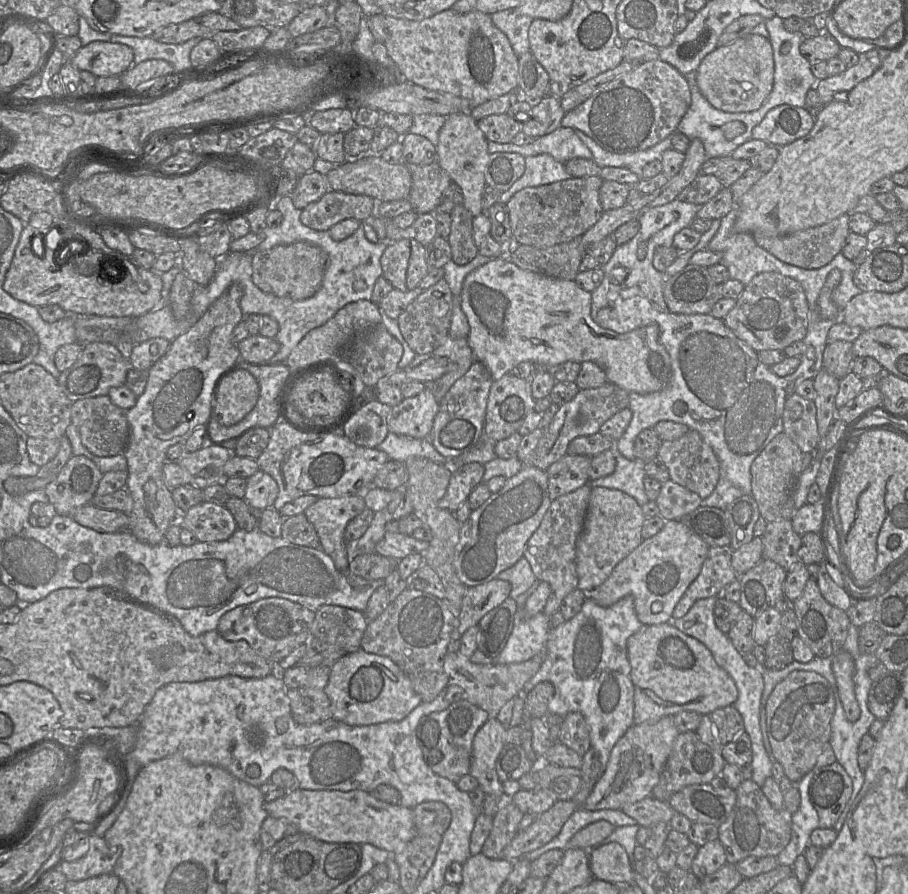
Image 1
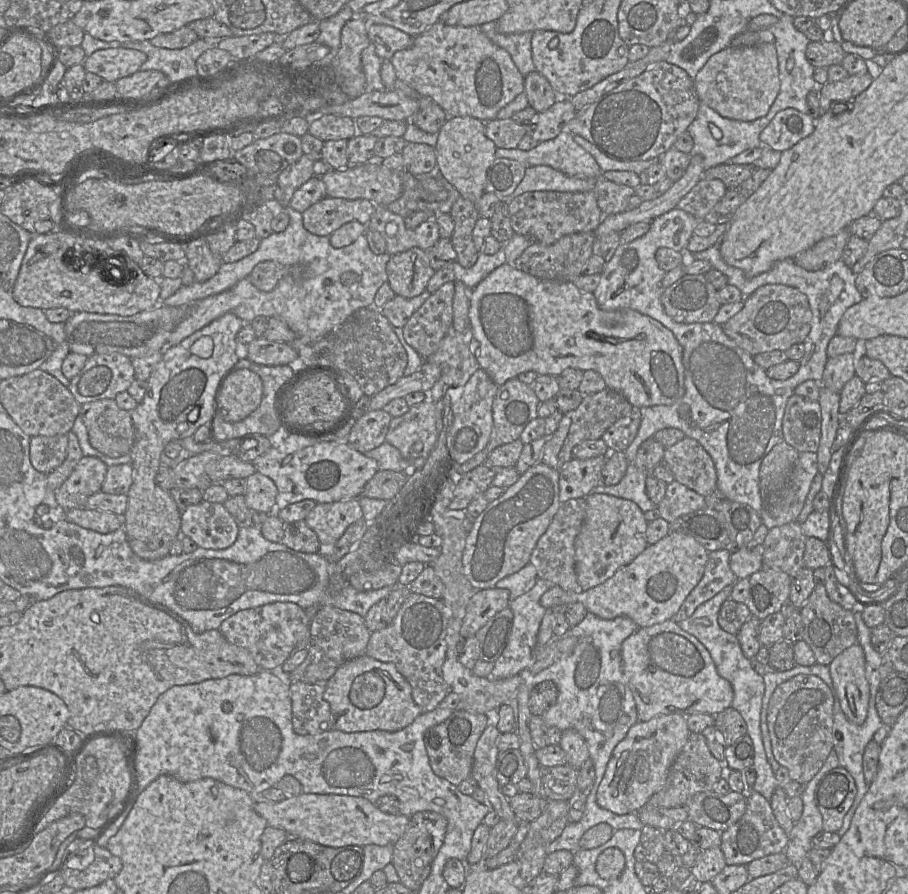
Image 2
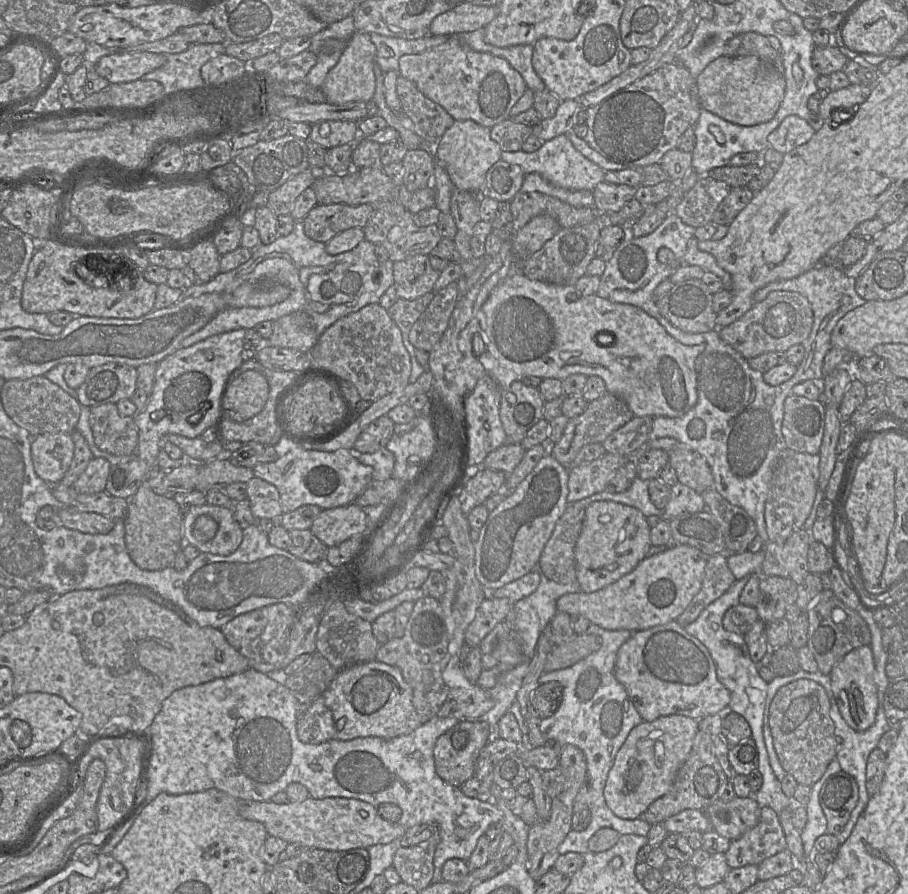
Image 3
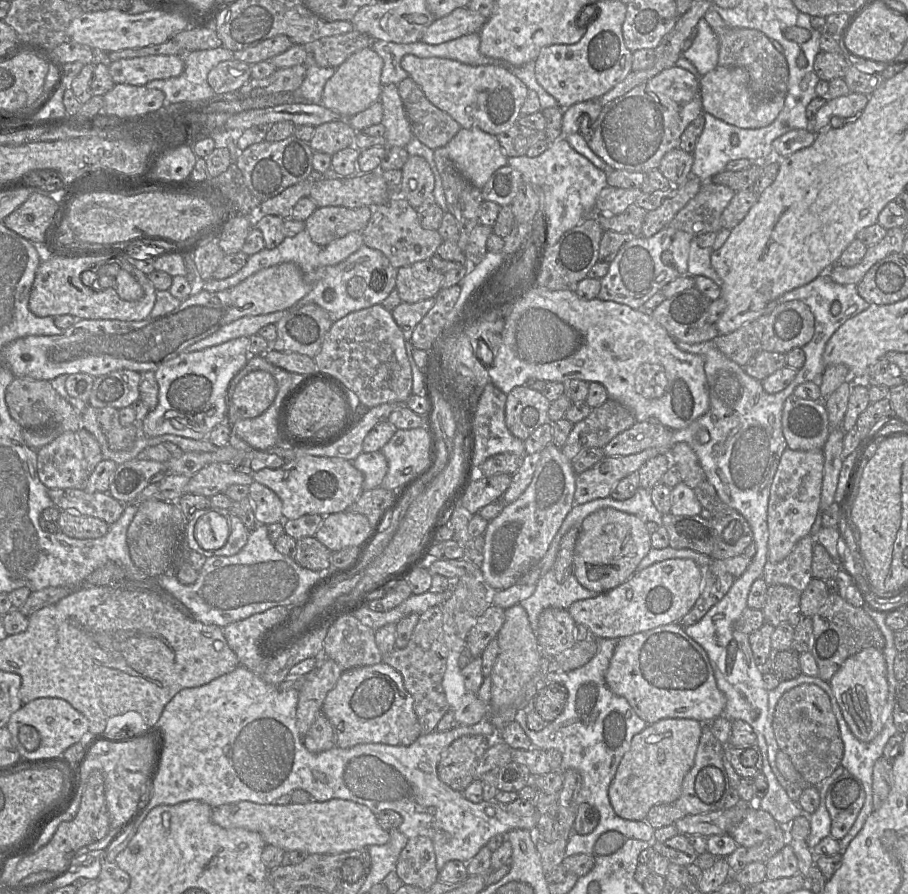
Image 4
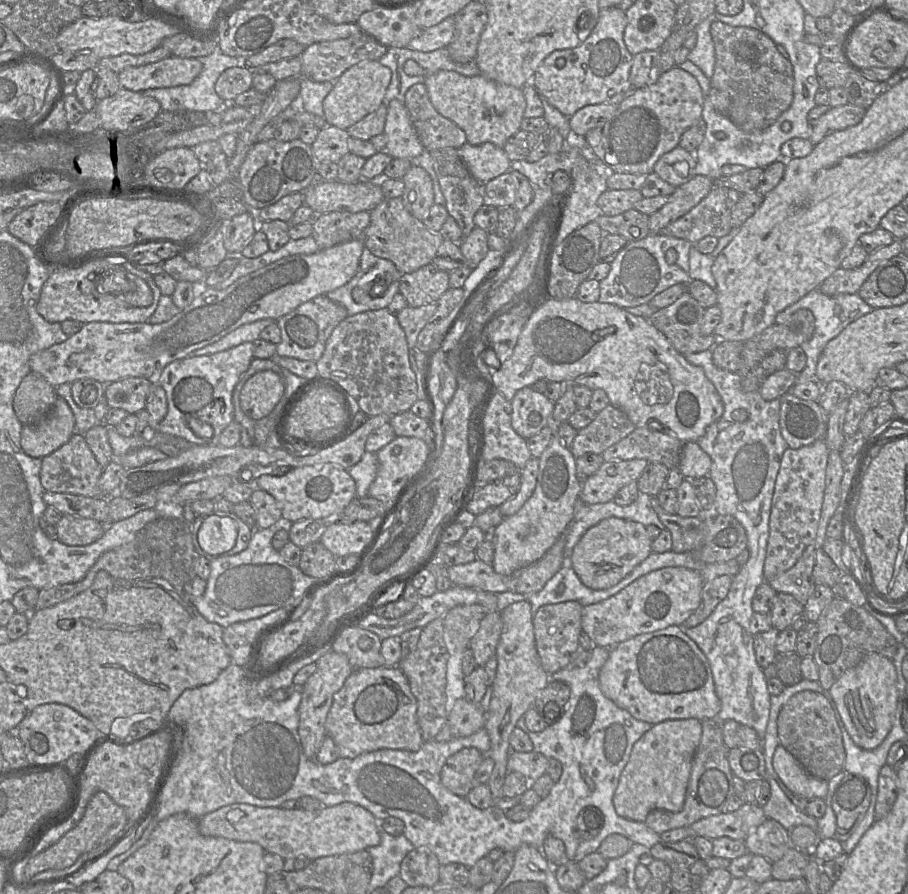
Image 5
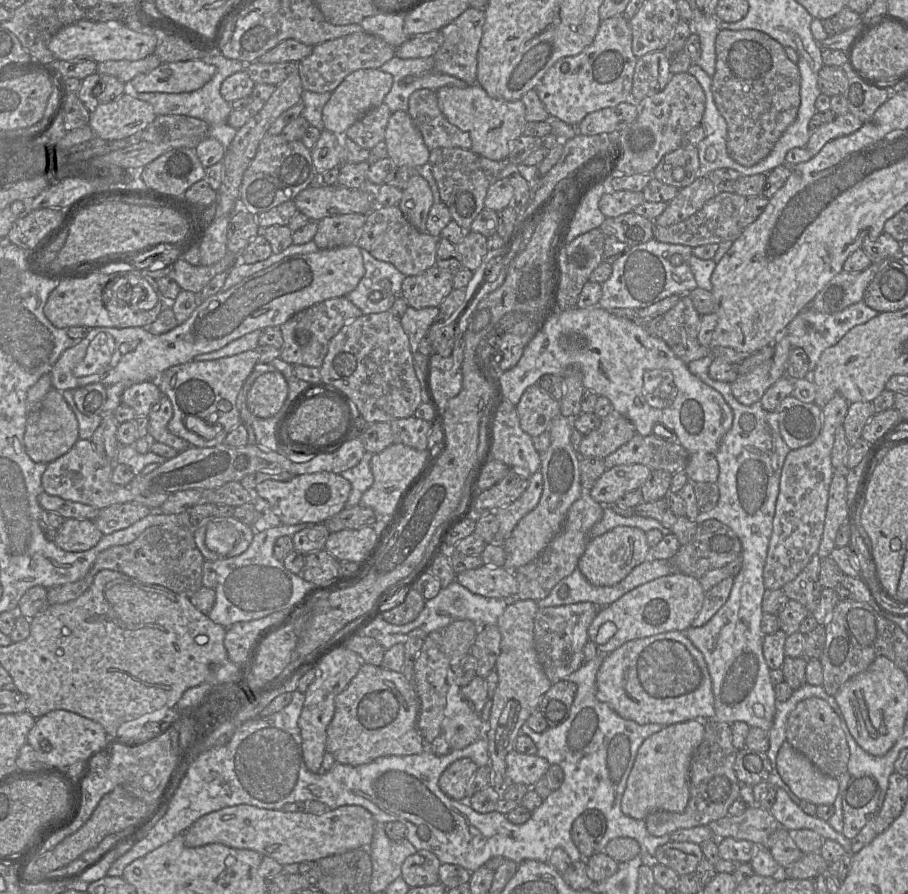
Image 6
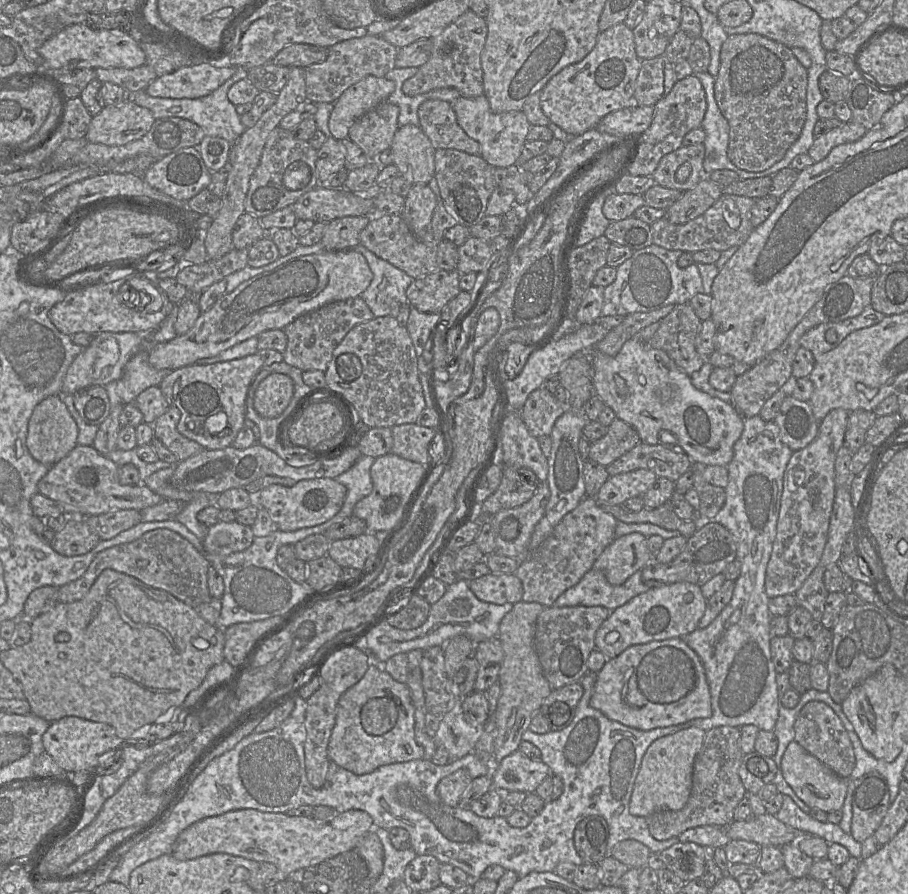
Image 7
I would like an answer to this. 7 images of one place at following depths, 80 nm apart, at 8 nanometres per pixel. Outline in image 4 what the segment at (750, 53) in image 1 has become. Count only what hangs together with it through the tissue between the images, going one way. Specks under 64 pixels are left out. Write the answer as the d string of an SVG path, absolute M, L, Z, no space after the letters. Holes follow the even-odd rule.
M717 66L699 79L702 109L714 117L743 129L758 129L770 125L780 114L785 96L760 99L751 90L750 75L741 67Z

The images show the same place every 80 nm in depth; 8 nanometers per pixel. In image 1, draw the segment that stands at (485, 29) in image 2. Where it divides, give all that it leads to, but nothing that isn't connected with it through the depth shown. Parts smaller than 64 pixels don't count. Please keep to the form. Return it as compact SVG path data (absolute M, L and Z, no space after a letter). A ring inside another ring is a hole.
M513 9L502 10L491 15L493 24L509 39L517 56L530 51L528 31L533 21Z

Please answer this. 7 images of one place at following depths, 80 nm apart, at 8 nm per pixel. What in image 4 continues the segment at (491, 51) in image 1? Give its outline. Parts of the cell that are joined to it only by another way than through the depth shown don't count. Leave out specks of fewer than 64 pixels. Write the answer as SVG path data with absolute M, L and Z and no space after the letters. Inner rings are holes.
M408 54L402 58L401 67L419 85L426 98L434 106L450 115L464 129L478 128L497 136L517 124L520 109L527 98L527 86L502 65L472 66L451 59L419 58Z

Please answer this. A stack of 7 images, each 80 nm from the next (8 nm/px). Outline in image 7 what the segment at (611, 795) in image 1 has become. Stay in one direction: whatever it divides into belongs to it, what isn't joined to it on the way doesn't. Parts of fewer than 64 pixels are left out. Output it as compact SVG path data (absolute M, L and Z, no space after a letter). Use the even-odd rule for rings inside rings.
M697 727L679 730L657 738L645 752L629 801L633 816L648 817L662 810L682 809L690 796L694 760L700 751L706 732Z

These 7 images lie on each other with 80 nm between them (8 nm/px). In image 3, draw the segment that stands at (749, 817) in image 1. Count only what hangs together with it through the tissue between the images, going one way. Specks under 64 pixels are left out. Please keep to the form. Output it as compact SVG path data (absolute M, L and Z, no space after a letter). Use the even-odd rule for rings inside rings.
M762 807L758 823L746 831L741 837L730 842L725 857L730 868L740 868L745 865L758 866L763 860L785 849L786 838L778 814L769 807Z

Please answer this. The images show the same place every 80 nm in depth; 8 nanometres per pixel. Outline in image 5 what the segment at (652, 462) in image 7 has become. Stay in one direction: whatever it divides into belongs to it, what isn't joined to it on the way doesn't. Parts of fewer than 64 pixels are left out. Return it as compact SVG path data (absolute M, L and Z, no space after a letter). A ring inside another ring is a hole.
M635 428L628 436L607 448L601 455L604 462L645 459L672 469L678 467L684 443L676 436L649 428Z

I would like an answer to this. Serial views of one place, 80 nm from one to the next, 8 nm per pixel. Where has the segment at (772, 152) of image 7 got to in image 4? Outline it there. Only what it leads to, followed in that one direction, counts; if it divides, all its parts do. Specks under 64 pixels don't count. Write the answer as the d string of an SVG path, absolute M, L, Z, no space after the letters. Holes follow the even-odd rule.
M712 7L705 13L704 19L719 40L718 66L744 68L750 75L752 92L760 99L771 99L776 95L786 96L789 80L788 63L769 37L756 29L729 26Z

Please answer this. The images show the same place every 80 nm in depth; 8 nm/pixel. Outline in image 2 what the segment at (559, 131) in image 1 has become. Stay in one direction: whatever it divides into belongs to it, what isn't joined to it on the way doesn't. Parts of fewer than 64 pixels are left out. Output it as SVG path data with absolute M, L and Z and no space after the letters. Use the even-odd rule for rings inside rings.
M566 126L557 137L539 142L531 150L497 147L495 155L516 160L525 167L546 165L571 177L599 178L603 173L600 166L590 153L574 141L572 135Z

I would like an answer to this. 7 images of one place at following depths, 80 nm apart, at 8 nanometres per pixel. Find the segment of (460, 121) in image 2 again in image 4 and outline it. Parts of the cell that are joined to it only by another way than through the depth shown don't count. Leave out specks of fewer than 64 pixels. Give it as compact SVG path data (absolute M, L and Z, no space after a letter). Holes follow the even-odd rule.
M461 128L445 148L461 175L478 189L484 187L493 172L508 164L496 136L478 128Z

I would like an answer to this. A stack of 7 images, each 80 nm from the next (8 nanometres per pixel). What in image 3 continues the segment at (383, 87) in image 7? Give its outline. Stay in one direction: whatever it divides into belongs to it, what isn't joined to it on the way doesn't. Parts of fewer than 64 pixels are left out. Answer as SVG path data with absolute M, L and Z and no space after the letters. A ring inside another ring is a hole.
M355 31L348 40L337 64L328 72L322 85L322 91L327 103L340 105L348 102L368 102L373 99L376 88L374 64L376 47L370 39L370 34Z

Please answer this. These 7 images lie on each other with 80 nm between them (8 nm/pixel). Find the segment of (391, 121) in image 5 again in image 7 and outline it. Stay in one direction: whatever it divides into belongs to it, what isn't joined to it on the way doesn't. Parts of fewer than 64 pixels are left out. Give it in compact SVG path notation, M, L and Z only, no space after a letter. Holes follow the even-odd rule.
M400 126L390 150L400 174L411 184L429 184L435 177L434 149L419 126Z

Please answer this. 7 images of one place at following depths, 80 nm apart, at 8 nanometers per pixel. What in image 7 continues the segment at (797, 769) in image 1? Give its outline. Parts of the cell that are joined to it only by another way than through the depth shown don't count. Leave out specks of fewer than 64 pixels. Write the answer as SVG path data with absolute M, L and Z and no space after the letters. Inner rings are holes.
M816 700L805 704L796 718L794 730L795 742L838 776L850 778L856 761L853 745L840 718L829 705Z

